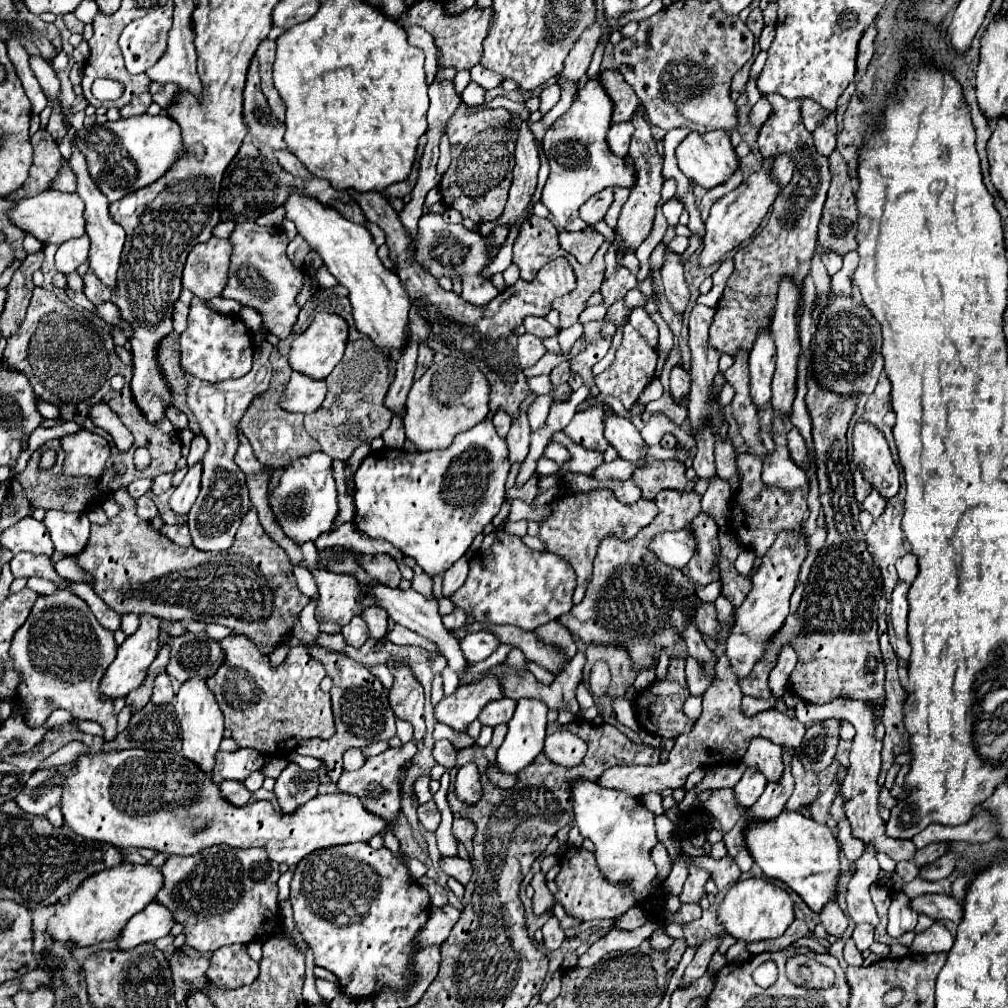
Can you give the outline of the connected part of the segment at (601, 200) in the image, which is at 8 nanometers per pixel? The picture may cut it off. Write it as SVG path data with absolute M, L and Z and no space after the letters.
M604 189L600 193L596 193L594 197L590 197L582 207L580 207L580 217L588 223L594 225L598 221L604 219L608 207L612 205L614 197L612 197L612 189Z

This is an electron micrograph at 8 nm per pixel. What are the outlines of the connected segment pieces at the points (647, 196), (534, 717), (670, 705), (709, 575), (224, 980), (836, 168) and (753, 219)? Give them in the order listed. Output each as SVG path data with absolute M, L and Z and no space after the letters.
M638 111L632 119L636 131L634 131L634 137L632 137L632 143L630 143L630 157L634 159L634 167L636 167L636 175L638 175L638 185L630 191L630 197L628 201L624 203L622 207L622 213L620 213L620 219L618 219L618 225L616 225L616 231L622 235L622 239L626 241L626 245L630 249L638 249L640 243L650 235L652 231L652 221L654 221L654 213L656 213L656 203L660 201L660 189L662 189L662 183L664 183L664 177L662 177L662 155L658 153L656 149L656 141L652 139L652 133L650 133L650 125L644 121L644 111Z
M518 699L508 735L498 749L498 765L504 773L518 773L530 765L544 747L548 707L540 699Z
M670 659L668 675L662 681L654 681L652 685L648 685L644 689L644 693L640 691L634 699L636 719L638 719L640 727L652 735L678 737L678 735L688 733L694 727L694 721L682 713L682 701L690 695L688 687L686 687L686 679L684 679L684 661L686 659Z
M698 513L688 525L688 531L696 539L696 551L686 565L686 577L698 585L718 581L718 567L714 567L720 553L716 521L706 513Z
M228 945L212 953L206 979L218 987L238 989L258 977L258 963L250 959L246 945Z
M834 151L830 157L830 173L832 173L832 183L828 189L828 199L824 203L822 219L820 219L820 231L818 231L818 241L822 251L832 251L838 255L846 255L856 249L856 231L858 231L858 211L856 211L856 199L854 199L854 187L852 179L848 173L848 165L842 159L838 151Z
M772 157L762 161L762 167L758 173L750 175L746 183L742 183L738 189L730 191L728 195L720 197L710 211L710 217L706 221L706 239L704 239L704 251L700 253L700 263L704 267L720 261L728 251L736 249L742 241L750 239L752 233L758 229L758 225L762 223L762 219L766 217L770 205L774 203L774 199L780 195L780 187L778 183L770 177L772 171Z

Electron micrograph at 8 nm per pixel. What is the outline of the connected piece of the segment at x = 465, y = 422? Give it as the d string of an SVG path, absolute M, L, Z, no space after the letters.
M444 357L440 363L434 363L418 381L414 381L408 401L406 401L406 415L404 415L404 429L406 437L418 445L418 451L432 451L432 449L446 449L450 447L454 435L468 431L470 427L478 425L488 415L488 401L490 401L490 385L482 371L466 359L460 357Z

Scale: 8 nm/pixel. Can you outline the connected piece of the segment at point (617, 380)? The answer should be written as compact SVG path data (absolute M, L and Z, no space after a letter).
M624 333L622 343L620 343L620 347L614 353L614 361L610 363L610 367L606 371L602 371L600 375L596 375L594 381L598 383L600 393L620 397L622 405L626 409L630 409L638 401L642 389L654 379L656 359L658 359L658 355L654 353L654 349L650 349L650 345L638 333Z

